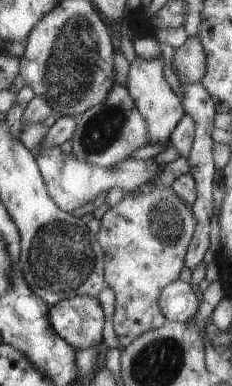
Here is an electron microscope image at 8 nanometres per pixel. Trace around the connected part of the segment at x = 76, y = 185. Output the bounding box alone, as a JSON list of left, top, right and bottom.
[20,124,162,213]

